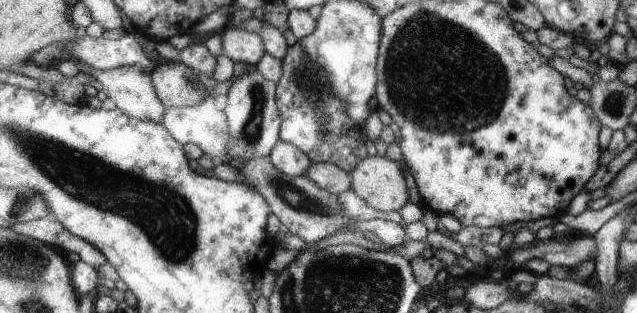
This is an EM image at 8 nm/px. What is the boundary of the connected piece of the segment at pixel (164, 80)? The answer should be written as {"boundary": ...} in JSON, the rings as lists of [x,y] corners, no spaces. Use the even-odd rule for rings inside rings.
{"boundary":[[[183,62],[157,64],[152,78],[166,108],[196,106],[208,95],[199,75]]]}

